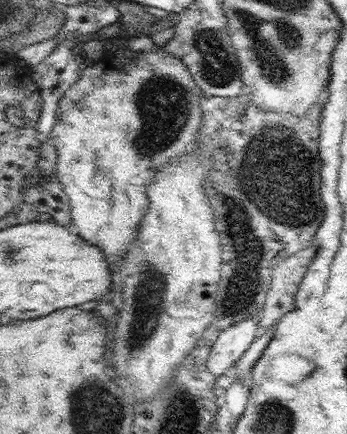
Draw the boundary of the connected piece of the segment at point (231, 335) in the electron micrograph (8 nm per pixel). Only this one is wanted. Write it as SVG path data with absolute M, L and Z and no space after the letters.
M245 319L241 323L233 323L225 329L219 339L212 345L213 351L207 357L207 368L215 375L215 379L230 373L235 363L243 357L247 348L258 337L259 327L255 319Z

